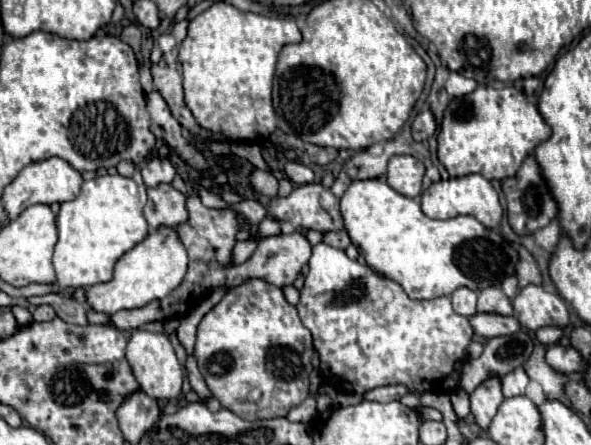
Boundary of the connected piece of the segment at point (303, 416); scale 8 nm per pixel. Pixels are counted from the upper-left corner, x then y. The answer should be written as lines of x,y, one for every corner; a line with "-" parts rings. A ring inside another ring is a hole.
307,397
299,407
293,407
287,415
289,421
297,421
297,423
309,423
313,417
317,415
317,407
315,407
315,397

